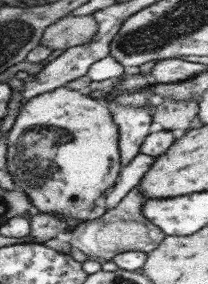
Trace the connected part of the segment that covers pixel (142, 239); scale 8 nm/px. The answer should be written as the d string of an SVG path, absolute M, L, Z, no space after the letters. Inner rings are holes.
M133 187L113 209L105 210L101 217L87 220L82 218L75 226L69 228L71 248L82 251L89 259L109 261L114 255L124 251L138 251L146 254L155 249L166 236L141 214L142 197L139 189Z

